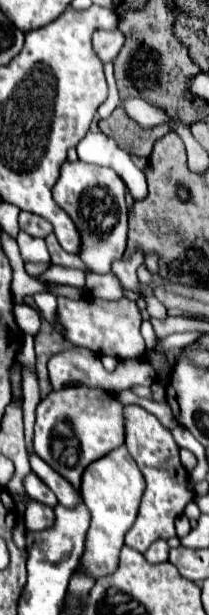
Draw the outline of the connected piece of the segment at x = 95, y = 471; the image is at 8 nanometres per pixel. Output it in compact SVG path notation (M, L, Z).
M125 445L113 449L103 459L91 463L89 469L83 473L83 497L91 511L91 527L87 533L87 545L85 555L81 557L81 567L85 567L95 579L111 575L117 569L123 537L135 523L143 491L145 479Z

